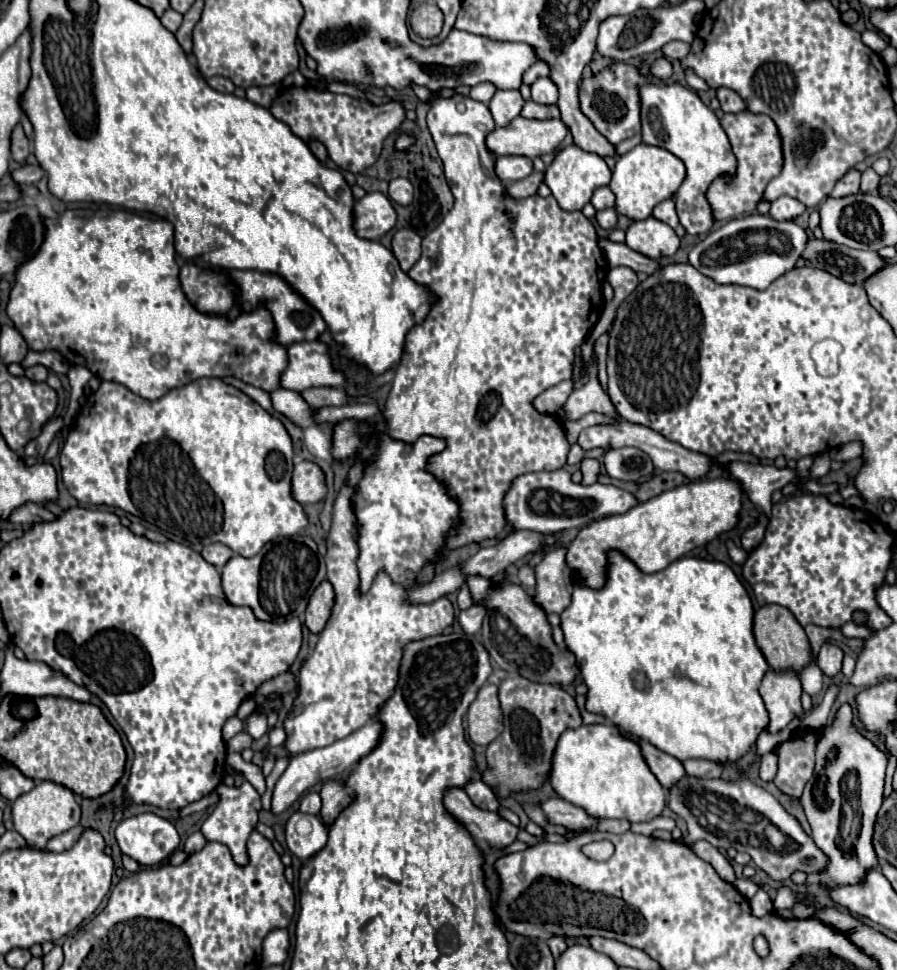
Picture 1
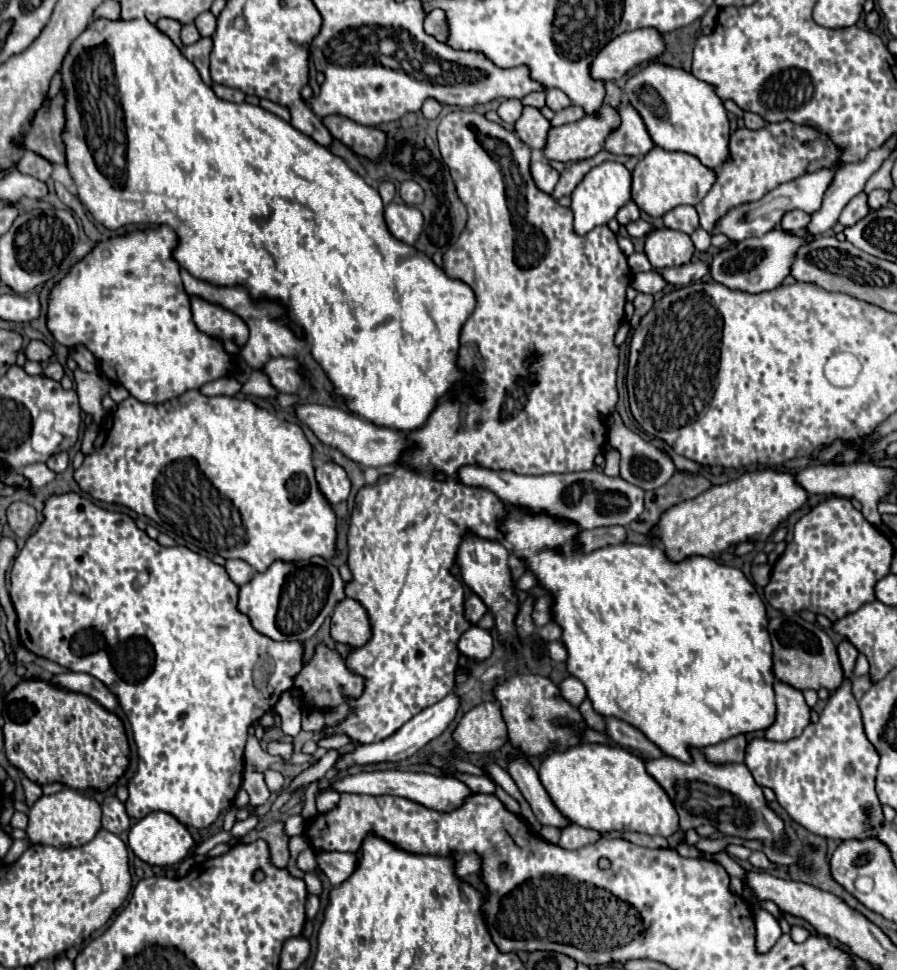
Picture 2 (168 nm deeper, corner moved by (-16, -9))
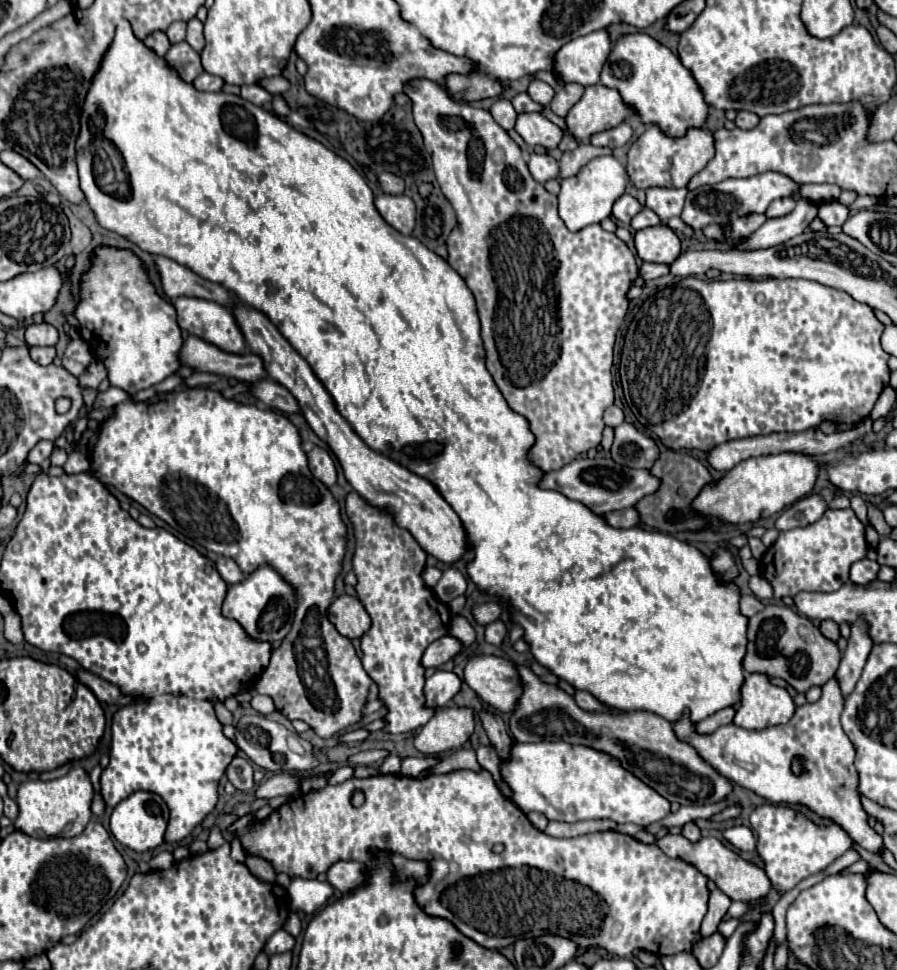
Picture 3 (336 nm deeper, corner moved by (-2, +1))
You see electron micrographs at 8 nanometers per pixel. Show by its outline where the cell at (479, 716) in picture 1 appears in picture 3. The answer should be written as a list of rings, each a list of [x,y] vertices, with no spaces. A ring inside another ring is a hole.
[[[450,706],[440,710],[428,724],[420,728],[414,738],[414,746],[422,754],[438,756],[440,752],[452,752],[462,748],[474,732],[474,712],[470,708]]]

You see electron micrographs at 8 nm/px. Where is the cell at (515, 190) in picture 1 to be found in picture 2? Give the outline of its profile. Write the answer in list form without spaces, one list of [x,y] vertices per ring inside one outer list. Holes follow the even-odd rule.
[[[600,150],[600,154],[596,154],[596,156],[592,156],[592,158],[578,160],[578,162],[574,162],[574,164],[570,164],[570,166],[560,174],[560,180],[558,180],[558,184],[556,184],[556,188],[554,188],[554,192],[552,192],[550,196],[556,198],[556,200],[560,200],[562,196],[570,196],[572,190],[576,188],[576,184],[586,176],[586,172],[588,172],[590,168],[606,162],[606,160],[614,160],[614,162],[622,162],[622,164],[624,164],[628,158],[626,158],[626,156],[608,154],[608,150]]]

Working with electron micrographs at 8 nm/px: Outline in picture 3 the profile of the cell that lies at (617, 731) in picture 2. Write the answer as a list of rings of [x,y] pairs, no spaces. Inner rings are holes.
[[[576,690],[574,692],[574,700],[576,704],[582,708],[582,710],[588,710],[588,712],[604,712],[606,708],[588,692],[582,692],[582,690]]]

